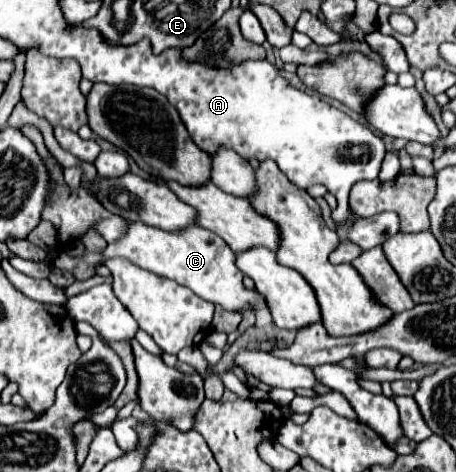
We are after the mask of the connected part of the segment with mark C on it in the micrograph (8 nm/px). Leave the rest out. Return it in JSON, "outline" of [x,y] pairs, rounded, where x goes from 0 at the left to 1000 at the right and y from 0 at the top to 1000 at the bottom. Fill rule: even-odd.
{"outline":[[[287,470],[274,496],[235,521],[230,547],[248,542],[287,547],[292,559],[357,589],[375,589],[397,606],[419,610],[436,631],[485,644],[493,657],[533,657],[537,644],[568,644],[581,653],[581,636],[533,606],[533,581],[520,572],[515,538],[502,530],[493,508],[428,475],[401,487],[362,492],[349,483],[327,483],[314,470]]]}

